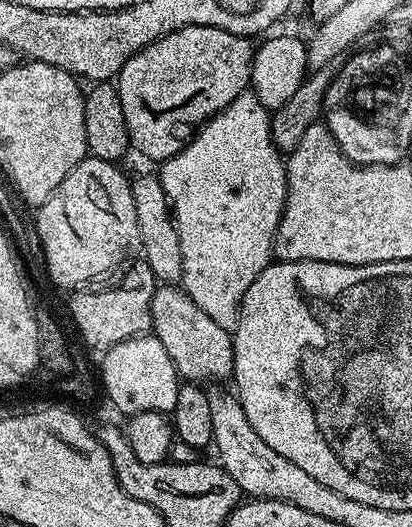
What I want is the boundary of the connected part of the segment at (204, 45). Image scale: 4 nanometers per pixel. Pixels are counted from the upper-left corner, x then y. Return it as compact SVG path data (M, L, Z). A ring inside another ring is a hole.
M185 26L157 38L140 52L133 54L120 68L116 79L120 108L124 108L124 124L128 124L130 145L155 164L176 157L202 125L220 113L236 96L247 93L252 72L255 43L249 37L233 34L215 26Z

